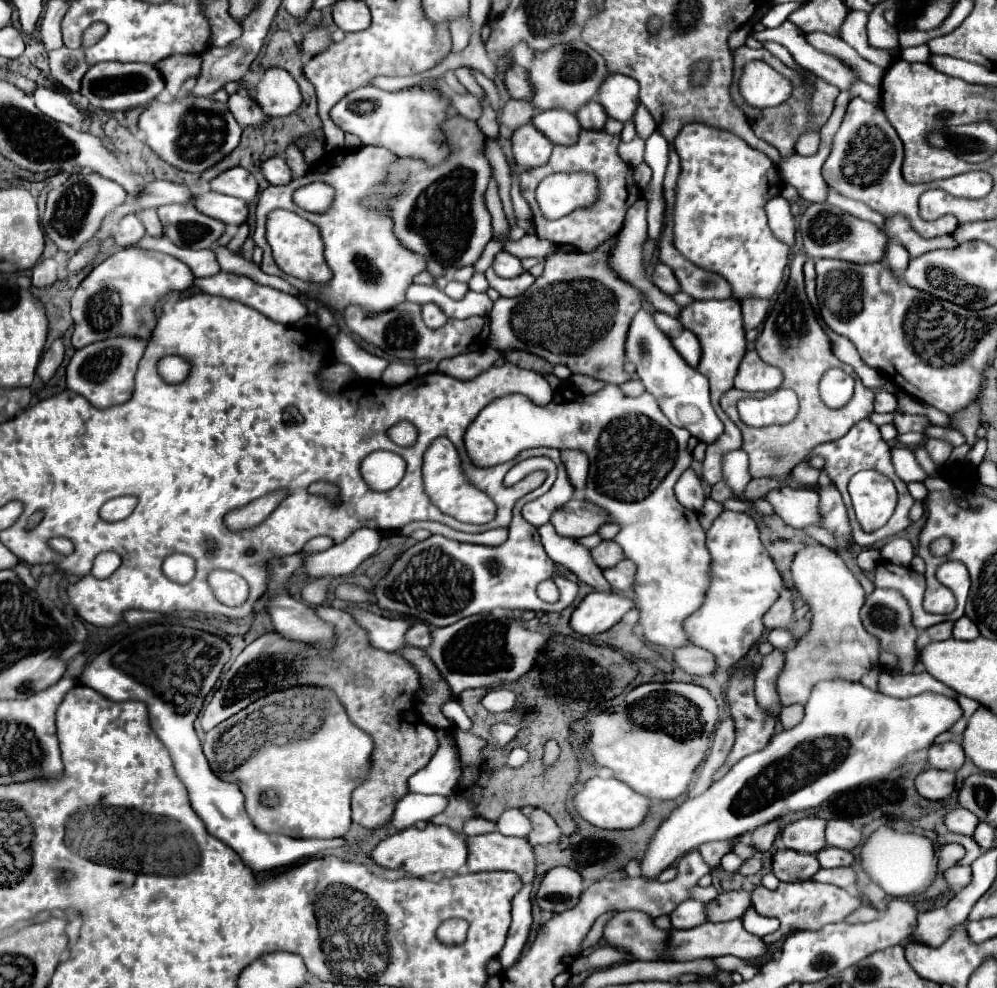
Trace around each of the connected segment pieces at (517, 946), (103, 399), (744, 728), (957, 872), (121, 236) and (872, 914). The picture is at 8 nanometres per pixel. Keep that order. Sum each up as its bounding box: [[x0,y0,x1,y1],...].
[[499,882,533,970],[67,336,145,406],[713,668,777,782],[945,866,973,890],[113,214,145,248],[849,906,879,924]]

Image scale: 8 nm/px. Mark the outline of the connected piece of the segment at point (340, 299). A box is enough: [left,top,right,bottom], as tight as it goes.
[253,146,425,310]

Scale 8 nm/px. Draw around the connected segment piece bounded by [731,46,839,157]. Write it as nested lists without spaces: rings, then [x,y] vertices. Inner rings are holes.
[[[741,46],[741,48],[733,50],[733,62],[735,62],[735,68],[733,68],[735,76],[733,76],[733,84],[731,84],[731,100],[733,100],[733,104],[735,104],[739,110],[743,110],[743,114],[747,116],[747,120],[749,120],[753,132],[755,132],[759,138],[763,138],[763,140],[775,144],[775,146],[779,148],[781,156],[787,157],[791,156],[791,154],[795,154],[795,144],[797,144],[799,136],[801,136],[803,132],[807,132],[807,130],[819,132],[821,128],[825,126],[825,122],[829,120],[829,116],[831,116],[831,112],[833,112],[833,102],[835,102],[835,98],[837,98],[837,94],[839,94],[839,88],[835,88],[833,84],[825,82],[823,78],[815,76],[813,72],[799,72],[799,70],[793,70],[793,68],[785,66],[779,58],[775,58],[775,56],[773,56],[769,50],[765,50],[765,48],[753,50],[753,48],[749,48],[749,46]],[[749,60],[763,60],[763,62],[767,62],[773,70],[781,72],[785,78],[791,80],[791,84],[793,84],[793,94],[791,94],[791,100],[787,100],[787,104],[781,104],[779,108],[767,108],[767,110],[763,110],[763,112],[753,110],[753,108],[747,108],[747,104],[743,104],[743,98],[741,98],[739,92],[737,92],[737,80],[739,80],[739,72],[741,72],[743,64],[749,62]]]

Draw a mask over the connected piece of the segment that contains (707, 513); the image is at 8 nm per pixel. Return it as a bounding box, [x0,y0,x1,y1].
[699,498,723,530]

